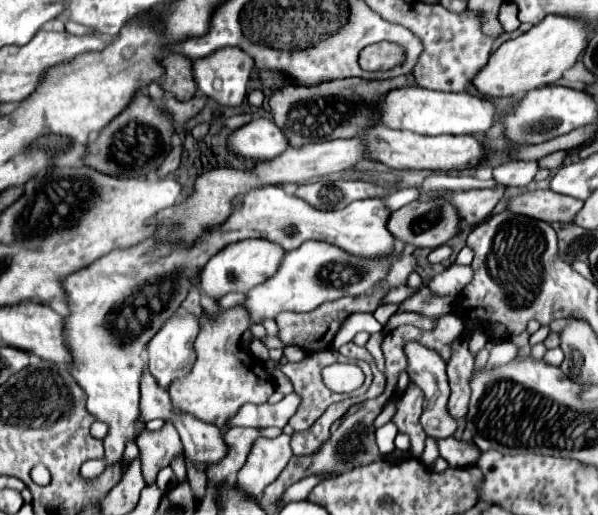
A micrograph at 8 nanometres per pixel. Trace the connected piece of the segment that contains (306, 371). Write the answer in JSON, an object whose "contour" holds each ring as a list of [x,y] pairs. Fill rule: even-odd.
{"contour":[[[321,350],[321,352],[311,352],[311,354],[307,354],[301,362],[287,362],[287,364],[281,364],[281,362],[277,362],[275,366],[277,366],[277,370],[281,370],[285,376],[289,376],[289,380],[293,382],[293,386],[295,386],[295,392],[303,398],[303,402],[301,402],[301,408],[299,408],[299,412],[291,418],[291,422],[289,422],[289,426],[293,428],[293,430],[307,430],[323,412],[325,412],[325,408],[329,408],[331,404],[335,404],[335,402],[339,402],[339,400],[345,400],[345,394],[335,394],[335,392],[331,392],[329,388],[325,388],[325,384],[323,384],[323,378],[321,378],[321,370],[325,368],[325,366],[329,366],[329,364],[335,364],[335,362],[347,362],[347,358],[345,356],[341,356],[337,350]]]}

